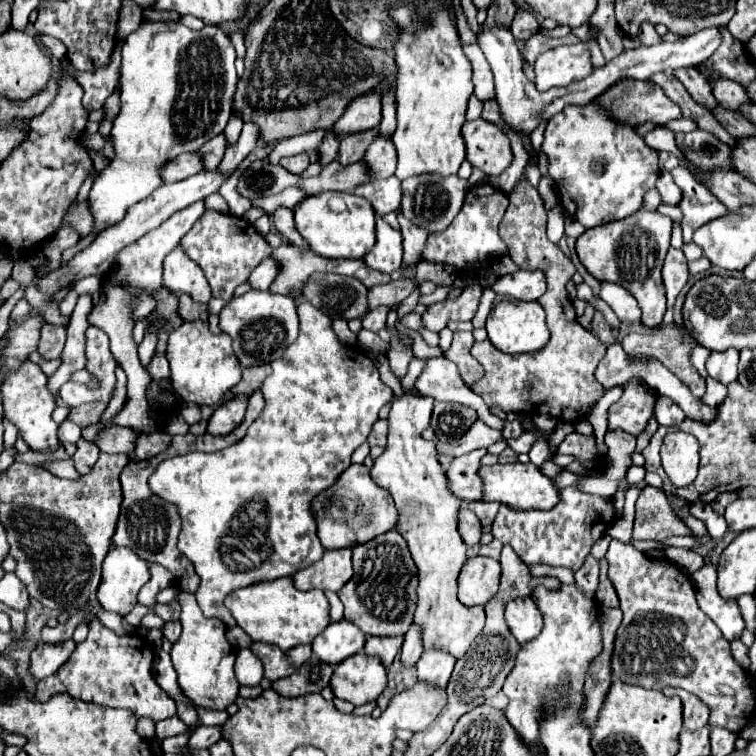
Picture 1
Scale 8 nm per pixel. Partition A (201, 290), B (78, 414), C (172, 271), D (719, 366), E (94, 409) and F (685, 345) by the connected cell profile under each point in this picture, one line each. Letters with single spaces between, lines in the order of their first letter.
A C
B E
D
F

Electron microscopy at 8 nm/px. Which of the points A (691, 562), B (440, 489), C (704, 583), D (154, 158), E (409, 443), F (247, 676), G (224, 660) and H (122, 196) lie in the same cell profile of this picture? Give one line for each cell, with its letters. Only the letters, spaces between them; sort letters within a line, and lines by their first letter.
A
B E
C
D H
F
G

